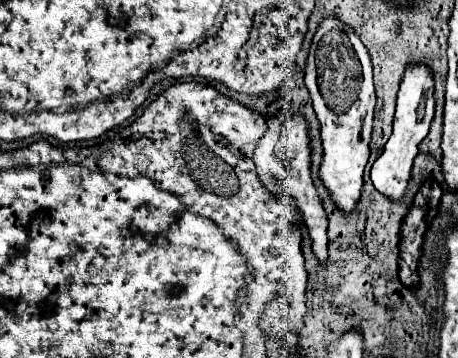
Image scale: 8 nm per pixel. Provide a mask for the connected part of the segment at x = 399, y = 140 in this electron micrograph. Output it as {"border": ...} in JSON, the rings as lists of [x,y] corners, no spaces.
{"border":[[[422,61],[408,63],[404,69],[404,77],[400,81],[398,99],[396,99],[394,133],[388,139],[384,153],[372,165],[372,183],[386,197],[400,199],[404,195],[404,191],[408,187],[414,157],[418,155],[418,145],[428,135],[432,117],[434,117],[434,75],[432,75],[432,69]]]}

